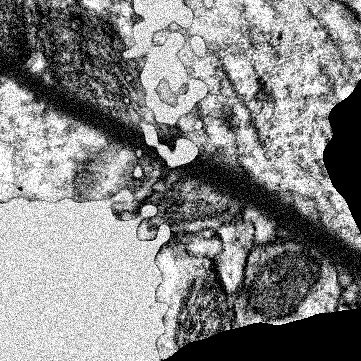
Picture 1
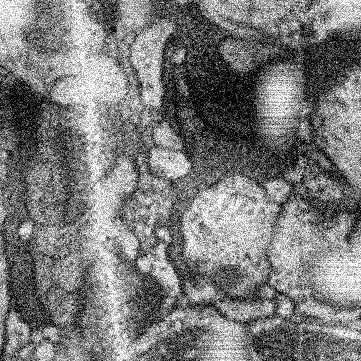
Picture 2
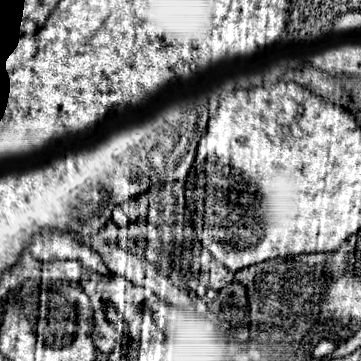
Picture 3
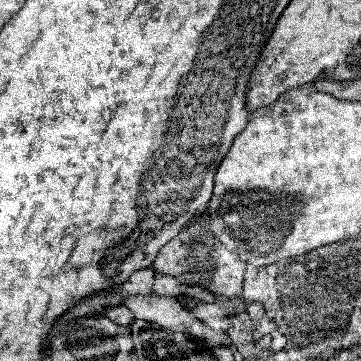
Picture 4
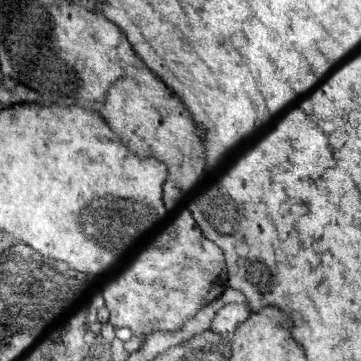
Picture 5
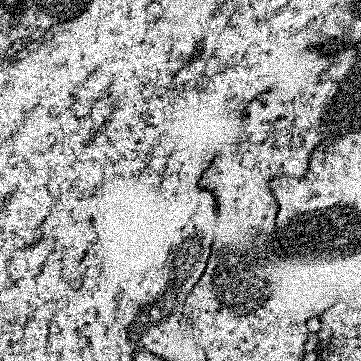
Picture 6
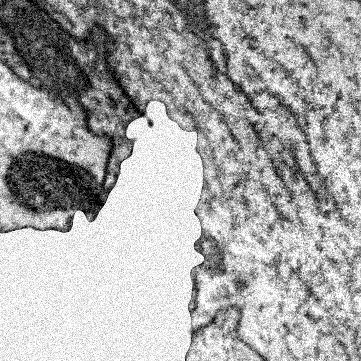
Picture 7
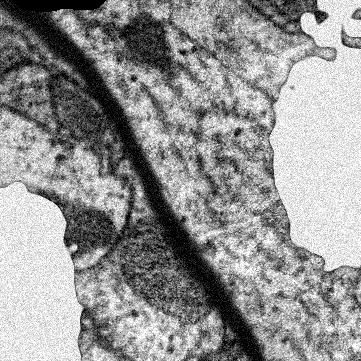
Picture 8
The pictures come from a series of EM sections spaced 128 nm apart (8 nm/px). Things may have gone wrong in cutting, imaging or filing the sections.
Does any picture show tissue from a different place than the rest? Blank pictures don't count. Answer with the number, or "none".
2

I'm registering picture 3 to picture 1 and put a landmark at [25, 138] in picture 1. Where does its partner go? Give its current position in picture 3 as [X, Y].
[308, 178]

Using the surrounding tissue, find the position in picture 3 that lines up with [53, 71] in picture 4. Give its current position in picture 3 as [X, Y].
[104, 71]

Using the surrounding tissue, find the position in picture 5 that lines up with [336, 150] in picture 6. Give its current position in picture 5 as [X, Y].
[90, 132]

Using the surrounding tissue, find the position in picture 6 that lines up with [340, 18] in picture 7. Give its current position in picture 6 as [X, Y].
[56, 52]

